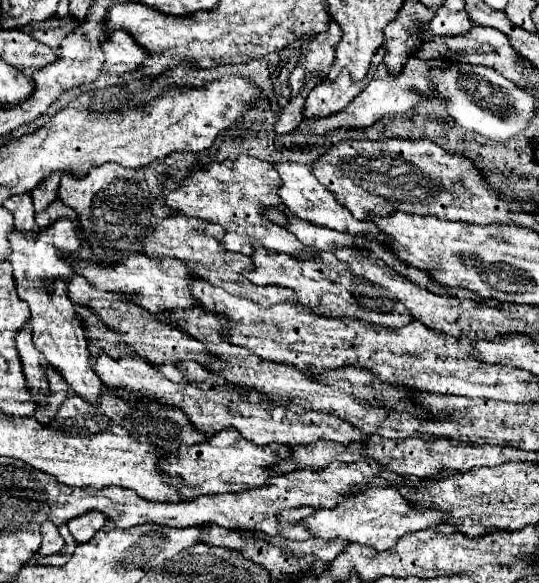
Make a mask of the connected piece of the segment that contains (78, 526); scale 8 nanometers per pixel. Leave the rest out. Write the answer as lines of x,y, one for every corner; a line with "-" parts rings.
89,512
81,518
77,516
77,520
69,520
67,528
77,538
77,542
87,542
105,524
105,520
107,520
107,516
101,516
101,512

